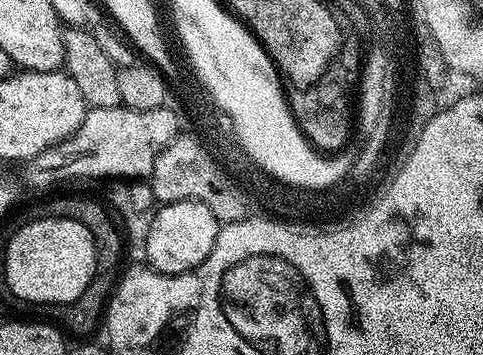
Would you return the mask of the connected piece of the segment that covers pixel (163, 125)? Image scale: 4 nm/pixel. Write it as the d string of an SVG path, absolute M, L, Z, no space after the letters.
M118 106L115 108L89 108L86 111L81 128L75 130L73 136L61 140L55 146L43 150L34 156L28 165L29 172L37 184L53 184L56 180L69 180L72 176L129 176L125 178L145 178L150 175L155 166L155 158L168 146L172 140L177 139L177 116L169 109L162 106L155 110L135 110Z

